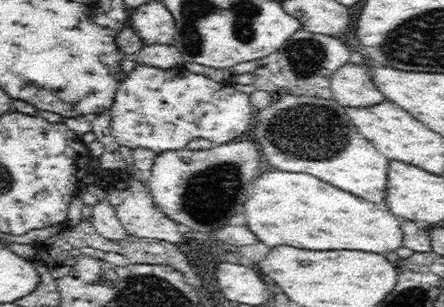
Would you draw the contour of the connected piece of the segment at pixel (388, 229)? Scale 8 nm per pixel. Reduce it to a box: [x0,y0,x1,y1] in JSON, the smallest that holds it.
[246,172,403,255]

